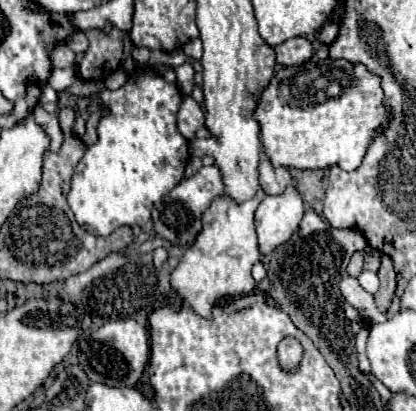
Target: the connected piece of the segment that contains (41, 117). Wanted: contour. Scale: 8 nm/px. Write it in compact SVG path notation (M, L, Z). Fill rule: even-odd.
M38 104L38 106L34 108L32 116L36 118L36 124L40 124L42 128L46 128L46 134L48 134L48 138L50 138L50 150L52 150L52 152L60 150L60 146L62 146L62 142L64 142L64 134L62 134L60 122L58 122L58 116L46 112L42 104Z

